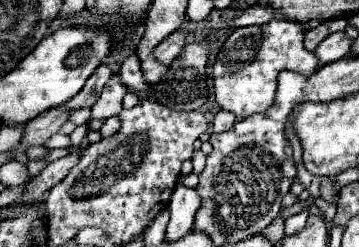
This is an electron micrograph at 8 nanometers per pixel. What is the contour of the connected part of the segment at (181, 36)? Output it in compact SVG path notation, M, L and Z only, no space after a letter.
M175 31L175 33L171 33L169 37L165 37L165 39L153 49L153 57L155 57L159 63L171 65L171 61L181 53L183 43L185 43L185 33Z

